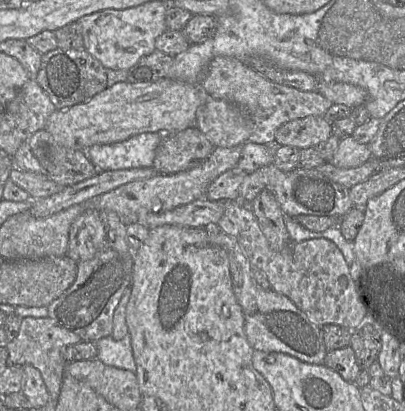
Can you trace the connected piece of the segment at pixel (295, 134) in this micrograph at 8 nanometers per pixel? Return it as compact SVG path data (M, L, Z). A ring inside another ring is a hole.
M308 116L280 126L275 132L274 144L298 149L316 147L331 134L332 126L323 116Z

